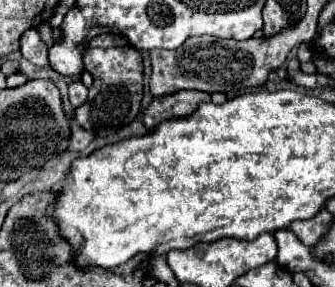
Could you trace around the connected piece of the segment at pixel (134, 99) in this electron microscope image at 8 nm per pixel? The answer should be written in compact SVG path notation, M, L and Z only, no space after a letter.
M133 46L121 48L89 48L83 54L83 70L93 76L89 102L75 110L75 118L83 130L95 136L111 136L115 130L131 124L139 112L143 98L143 58Z

